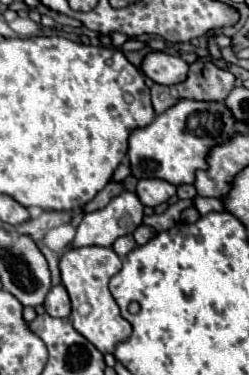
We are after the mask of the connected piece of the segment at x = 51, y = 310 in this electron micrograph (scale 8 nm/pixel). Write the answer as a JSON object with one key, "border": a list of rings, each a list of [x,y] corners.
{"border":[[[63,284],[53,286],[43,302],[47,314],[51,316],[59,316],[59,318],[67,318],[71,314],[71,302],[69,302],[69,294],[65,290]]]}

